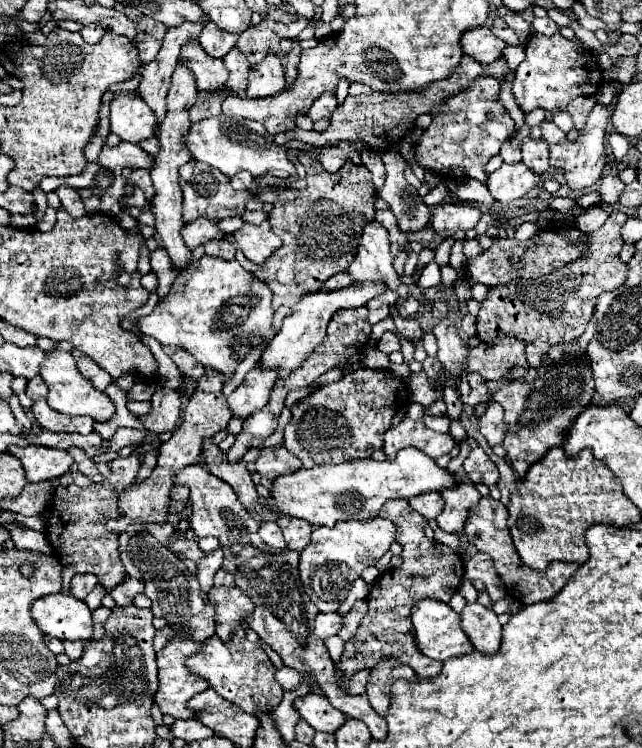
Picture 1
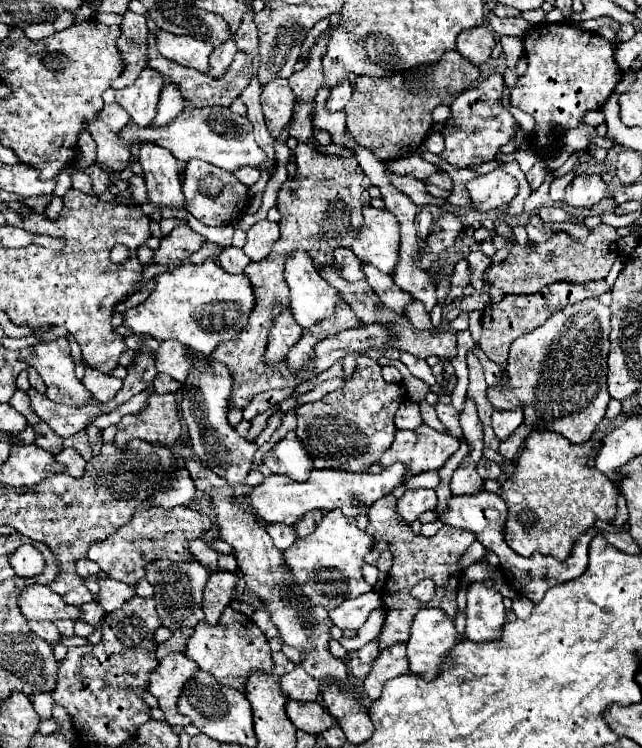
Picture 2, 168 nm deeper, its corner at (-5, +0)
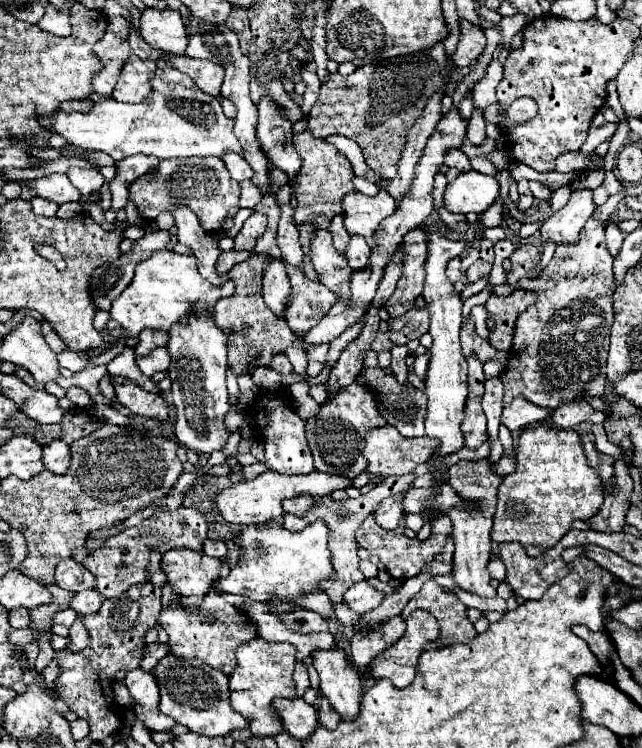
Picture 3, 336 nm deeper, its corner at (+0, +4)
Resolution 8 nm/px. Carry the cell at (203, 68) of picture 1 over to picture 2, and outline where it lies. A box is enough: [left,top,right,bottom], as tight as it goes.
[155,30,213,74]

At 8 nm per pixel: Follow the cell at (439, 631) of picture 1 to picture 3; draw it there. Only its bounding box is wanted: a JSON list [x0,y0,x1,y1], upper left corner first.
[368,610,440,688]

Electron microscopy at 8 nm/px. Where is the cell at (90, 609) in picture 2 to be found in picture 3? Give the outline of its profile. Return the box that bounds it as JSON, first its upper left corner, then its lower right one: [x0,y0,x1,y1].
[68,616,90,652]

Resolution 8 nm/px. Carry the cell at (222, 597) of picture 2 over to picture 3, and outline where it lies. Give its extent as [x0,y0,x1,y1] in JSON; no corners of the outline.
[162,548,222,610]

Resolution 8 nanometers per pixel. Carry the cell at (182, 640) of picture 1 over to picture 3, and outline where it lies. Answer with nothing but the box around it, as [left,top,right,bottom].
[124,668,176,732]

